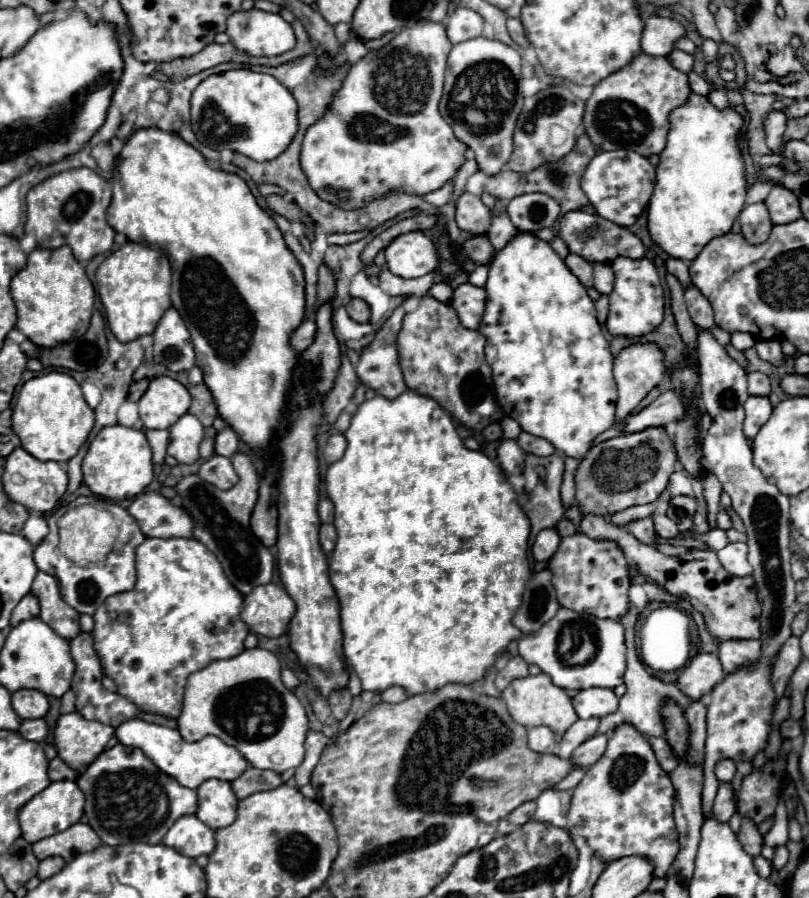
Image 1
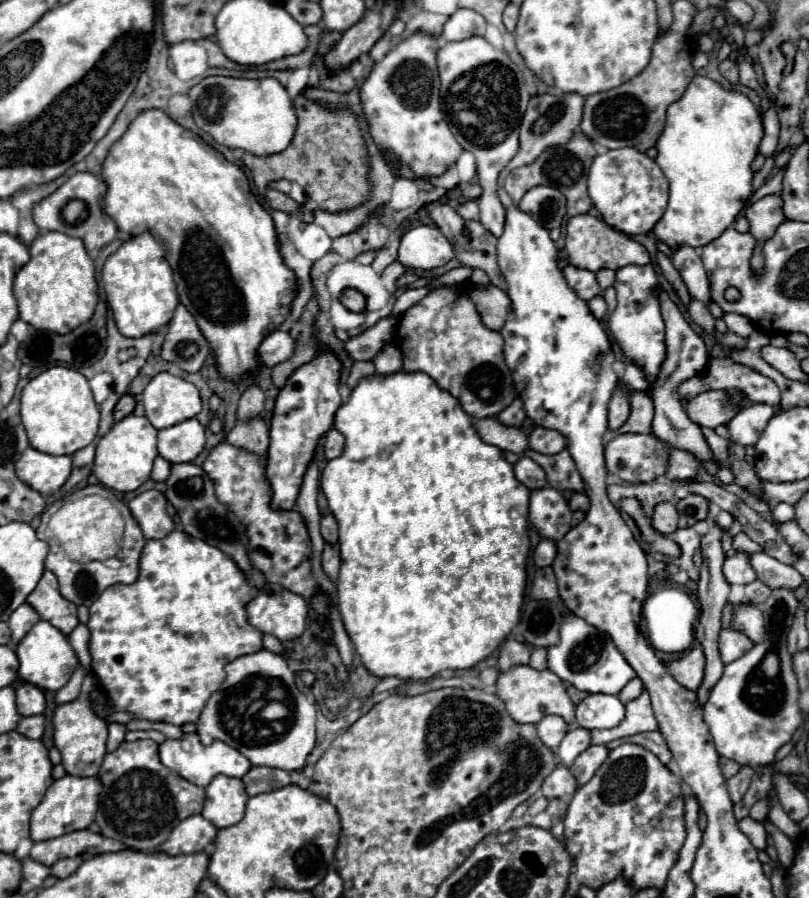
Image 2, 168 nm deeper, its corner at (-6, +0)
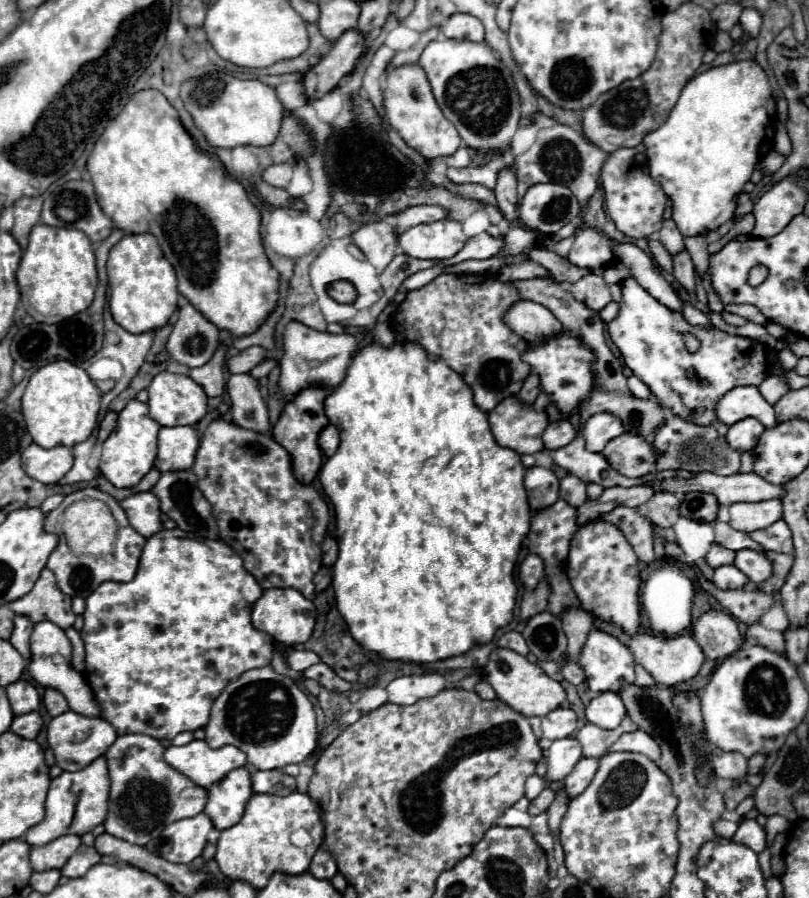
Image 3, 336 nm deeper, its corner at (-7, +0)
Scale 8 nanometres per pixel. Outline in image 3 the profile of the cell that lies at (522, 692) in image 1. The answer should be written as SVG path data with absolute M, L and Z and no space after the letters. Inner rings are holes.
M495 647L493 653L489 655L489 661L487 661L483 673L485 673L483 675L485 681L495 689L497 697L525 717L531 717L531 715L543 717L567 701L565 689L557 681L547 677L539 665L529 663L523 655L517 655L515 651Z

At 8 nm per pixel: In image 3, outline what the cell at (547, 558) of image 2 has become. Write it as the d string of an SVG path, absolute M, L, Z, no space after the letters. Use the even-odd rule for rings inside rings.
M527 555L527 559L519 565L519 579L527 591L533 591L543 579L543 559L537 555Z

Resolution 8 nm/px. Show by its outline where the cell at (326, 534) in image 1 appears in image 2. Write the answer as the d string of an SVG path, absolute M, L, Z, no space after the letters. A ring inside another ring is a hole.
M326 543L324 545L324 551L322 551L322 569L332 579L338 577L338 569L340 569L340 547L338 547L338 543Z

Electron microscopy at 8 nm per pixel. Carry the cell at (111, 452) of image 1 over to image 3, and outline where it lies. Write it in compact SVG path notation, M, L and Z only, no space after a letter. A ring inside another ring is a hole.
M131 399L125 409L117 417L117 427L103 443L103 459L101 459L101 473L115 485L115 487L133 487L137 485L153 467L157 455L157 433L161 425L149 417L147 403L139 399Z

